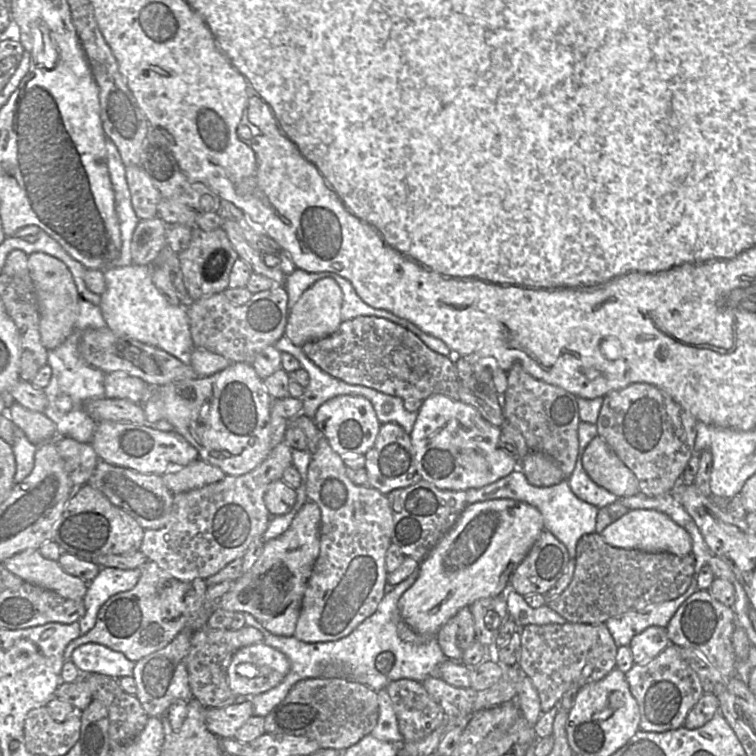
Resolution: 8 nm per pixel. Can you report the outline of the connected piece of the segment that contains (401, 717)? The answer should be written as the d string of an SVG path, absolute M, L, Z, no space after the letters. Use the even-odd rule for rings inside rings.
M400 679L391 682L386 690L405 741L421 740L443 722L444 710L432 699L421 682Z

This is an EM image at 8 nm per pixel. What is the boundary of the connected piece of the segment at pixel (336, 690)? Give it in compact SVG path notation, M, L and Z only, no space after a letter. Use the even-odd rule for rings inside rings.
M309 678L297 682L284 700L264 717L264 728L266 733L306 736L315 740L320 748L345 751L372 732L378 717L378 694L369 686L343 678Z

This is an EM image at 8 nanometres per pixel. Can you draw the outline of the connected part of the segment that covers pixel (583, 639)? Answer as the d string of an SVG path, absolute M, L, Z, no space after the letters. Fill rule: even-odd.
M605 623L530 624L520 631L518 667L532 680L543 713L550 711L573 684L587 685L599 681L617 667L618 647Z

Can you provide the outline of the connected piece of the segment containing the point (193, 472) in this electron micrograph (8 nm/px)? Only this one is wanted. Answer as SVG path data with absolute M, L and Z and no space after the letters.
M198 458L183 468L162 475L162 480L175 495L218 482L225 476L219 467Z

